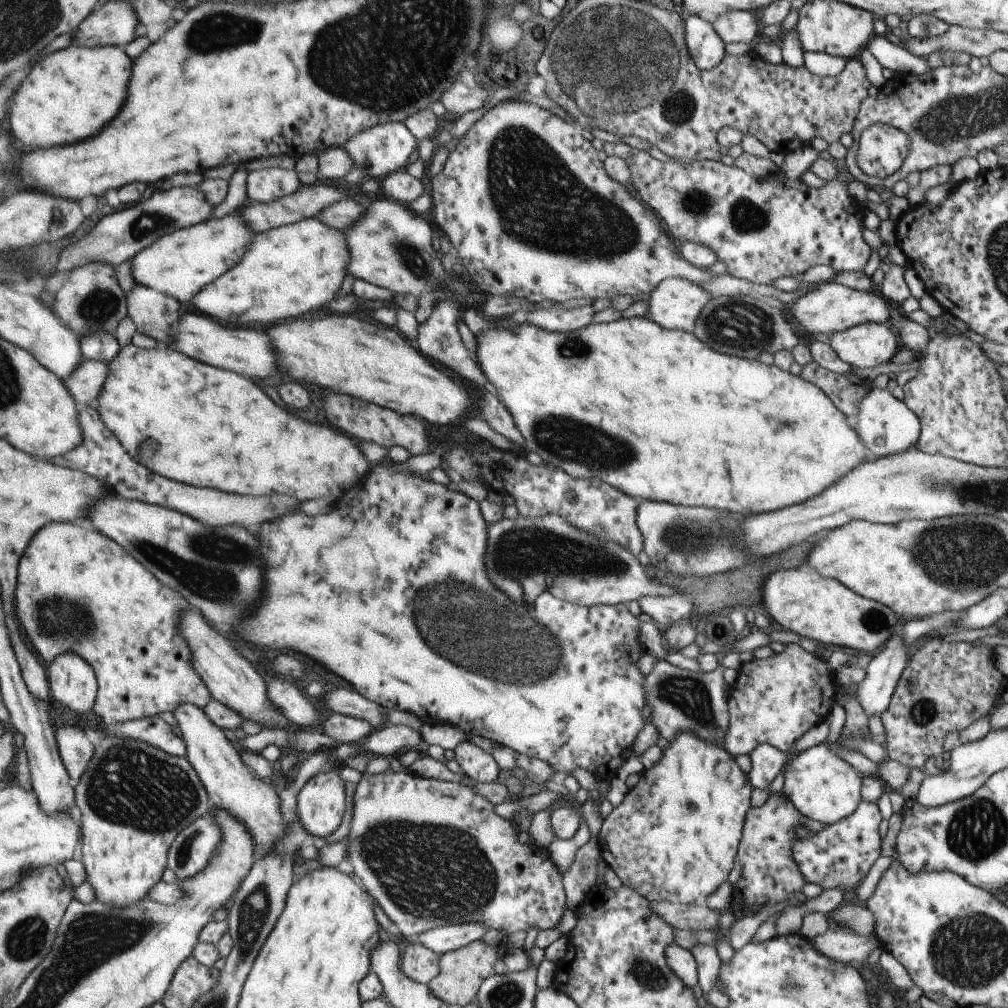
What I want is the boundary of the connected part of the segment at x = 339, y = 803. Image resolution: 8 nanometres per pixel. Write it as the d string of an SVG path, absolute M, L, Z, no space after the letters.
M330 770L328 772L320 771L314 777L310 778L297 795L297 814L300 818L300 824L304 830L316 838L328 838L338 830L342 824L342 816L346 812L346 787L344 781L340 778L339 772Z

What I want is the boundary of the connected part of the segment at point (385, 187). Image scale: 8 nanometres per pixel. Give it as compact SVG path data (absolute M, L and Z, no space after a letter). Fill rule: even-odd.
M406 168L397 170L388 176L384 176L379 182L380 191L394 200L406 204L414 202L416 198L420 198L420 194L424 192L424 186L420 180L416 180Z

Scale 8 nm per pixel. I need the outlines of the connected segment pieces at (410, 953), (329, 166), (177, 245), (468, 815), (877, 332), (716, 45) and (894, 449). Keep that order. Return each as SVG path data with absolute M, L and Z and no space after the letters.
M412 941L406 946L403 954L400 952L400 970L402 970L406 978L427 985L440 972L439 957L430 948L426 948L422 944L414 944Z
M341 145L321 150L317 154L317 158L319 164L317 174L323 182L326 180L334 180L334 182L342 180L350 171L355 169L350 152L346 152Z
M234 211L223 218L211 218L200 224L188 226L170 234L160 236L154 244L140 250L132 259L132 278L135 284L142 284L158 292L188 302L194 292L218 278L222 272L238 266L246 254L248 244L256 232L252 232L240 218L240 211Z
M387 768L383 773L369 774L363 772L363 775L356 778L357 787L353 797L353 817L350 822L350 848L346 858L351 860L354 877L360 882L363 888L376 900L378 906L386 913L386 916L392 920L393 924L399 928L400 932L406 937L415 938L417 935L427 930L448 925L462 924L462 922L478 922L488 928L498 930L505 937L514 932L526 932L530 928L539 928L546 930L554 928L562 920L562 914L566 907L566 894L564 894L564 885L560 870L554 866L550 859L548 849L536 847L532 842L520 842L518 835L520 831L516 826L494 812L494 804L482 798L474 788L462 785L460 782L448 782L444 780L434 780L434 778L424 778L416 776L407 769L395 771Z
M858 324L830 336L829 345L840 360L856 368L886 364L896 353L896 335L886 324Z
M692 15L684 21L685 42L694 64L700 70L712 70L726 55L724 40L716 34L713 24L708 22L708 20L704 20L704 18L700 18L700 16Z
M872 385L871 391L860 402L858 423L855 426L858 436L870 455L876 459L914 449L921 431L921 424L914 412L906 406L904 401L896 399L888 391L887 388L882 389Z

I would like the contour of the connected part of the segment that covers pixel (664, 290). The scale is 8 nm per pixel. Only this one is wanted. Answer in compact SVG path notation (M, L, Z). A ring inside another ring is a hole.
M666 279L651 292L645 317L662 328L692 333L700 312L710 300L712 295L691 280Z

